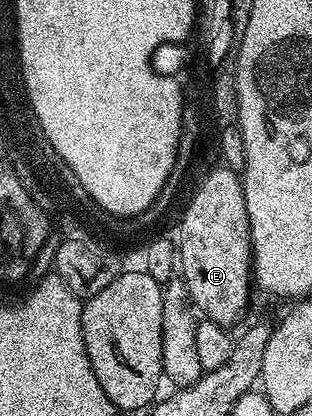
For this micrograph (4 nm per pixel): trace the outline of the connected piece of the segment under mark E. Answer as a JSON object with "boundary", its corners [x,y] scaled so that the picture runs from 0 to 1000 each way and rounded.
{"boundary":[[[724,397],[667,409],[612,469],[567,563],[567,642],[599,678],[596,707],[647,764],[740,791],[792,748],[811,702],[804,553],[776,428]]]}

